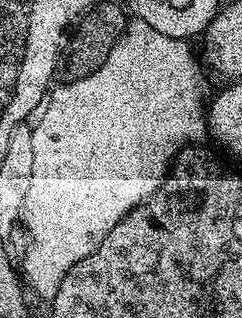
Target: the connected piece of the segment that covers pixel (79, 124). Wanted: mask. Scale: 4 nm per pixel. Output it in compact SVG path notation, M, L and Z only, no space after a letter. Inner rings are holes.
M130 20L125 23L122 33L115 38L114 47L110 49L108 56L100 65L83 73L82 77L77 78L75 82L62 82L49 91L37 115L38 123L33 123L32 126L32 184L28 186L28 196L24 200L24 226L30 229L31 242L22 266L20 262L20 270L28 279L29 289L31 286L40 297L53 300L60 288L60 280L64 280L68 271L80 260L84 260L84 256L96 252L104 236L108 236L108 232L112 232L112 228L120 224L120 220L128 211L149 202L151 196L161 188L163 178L167 177L174 159L178 157L178 151L197 143L194 141L202 133L204 135L207 133L208 110L204 102L202 106L202 70L198 67L193 52L190 51L190 45L189 41L164 36L164 32L156 32L156 28L148 24Z

